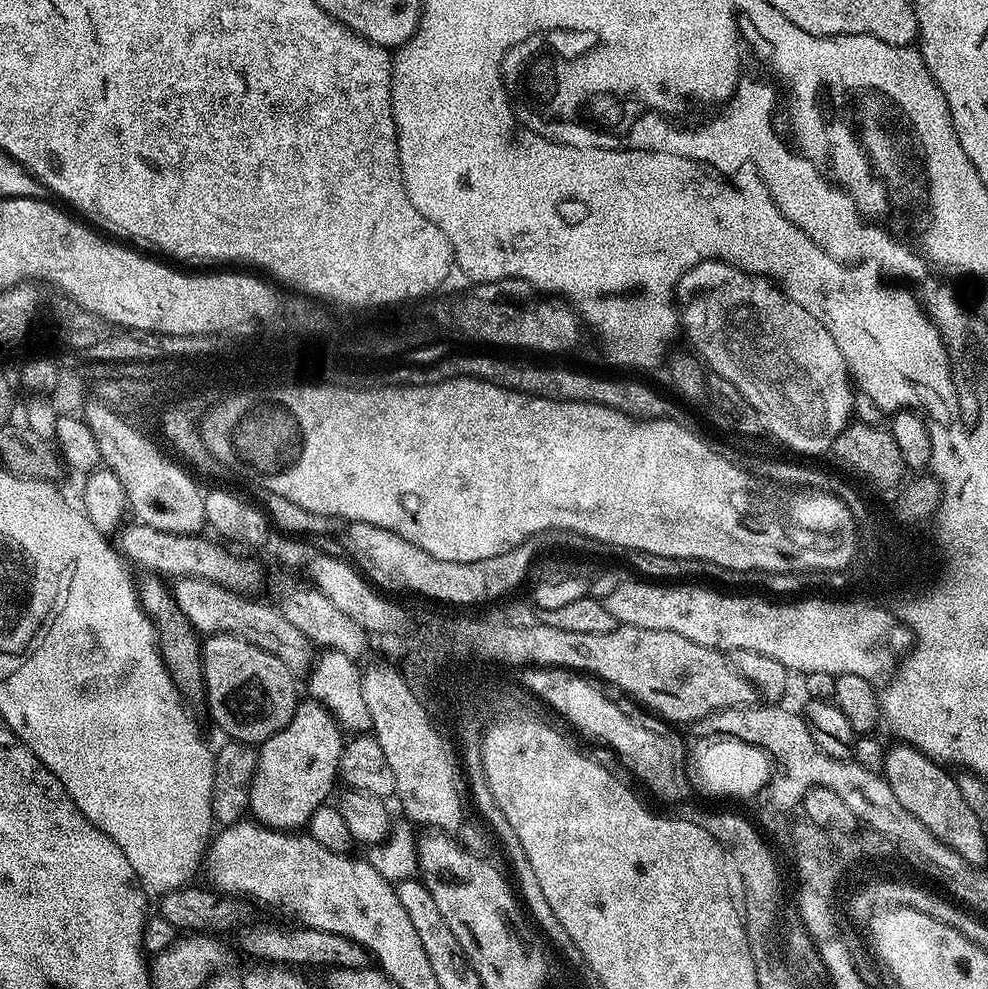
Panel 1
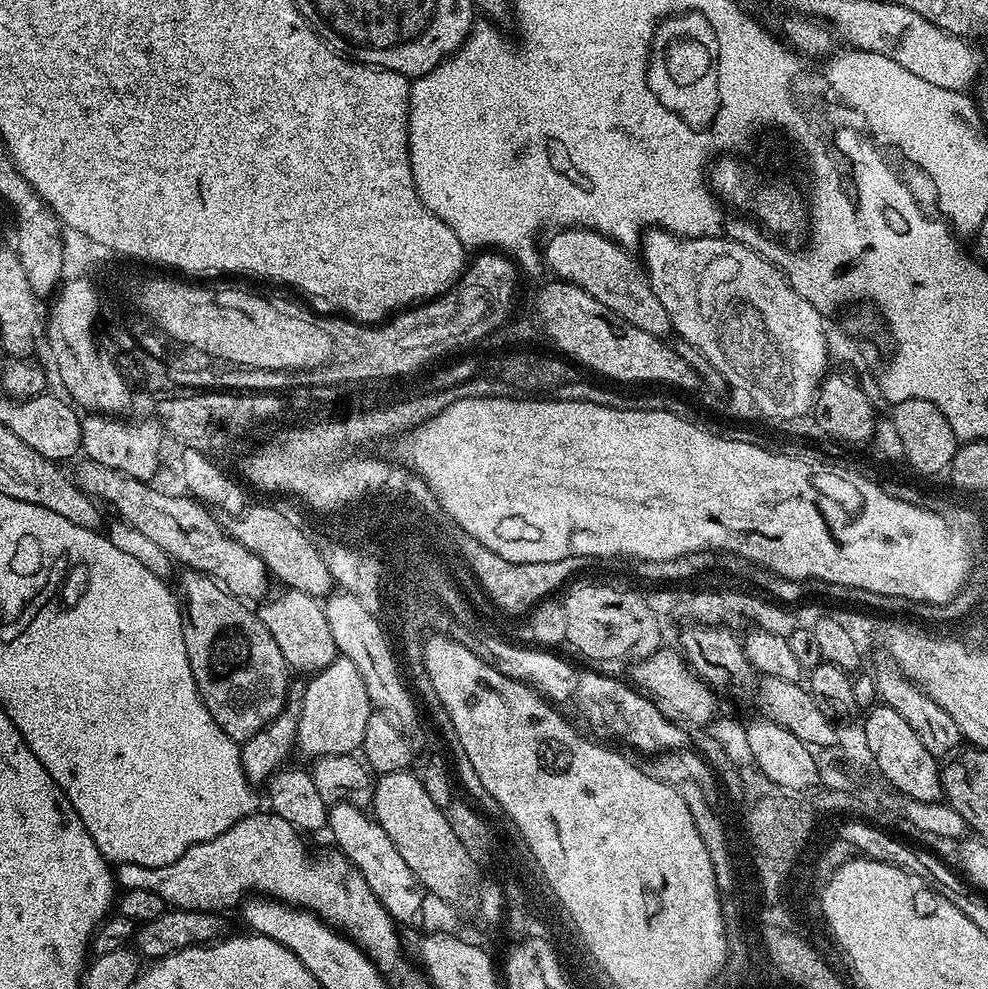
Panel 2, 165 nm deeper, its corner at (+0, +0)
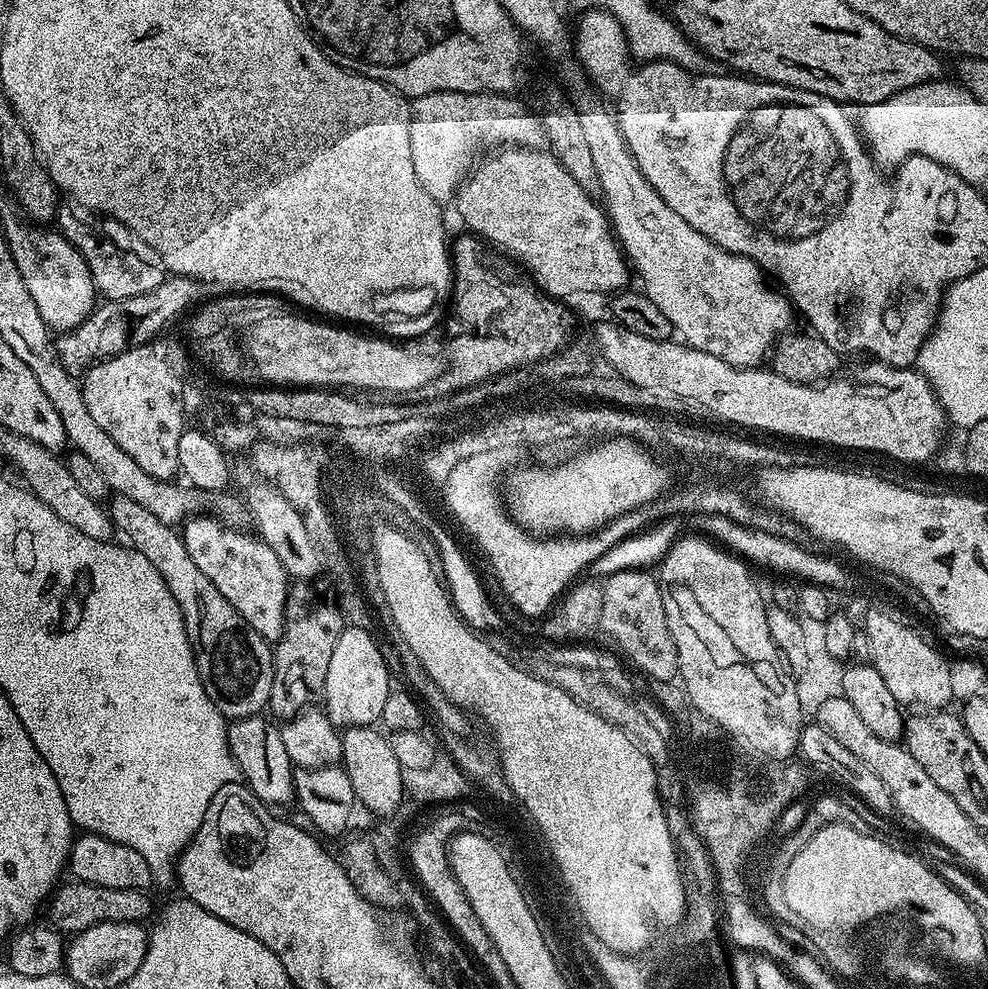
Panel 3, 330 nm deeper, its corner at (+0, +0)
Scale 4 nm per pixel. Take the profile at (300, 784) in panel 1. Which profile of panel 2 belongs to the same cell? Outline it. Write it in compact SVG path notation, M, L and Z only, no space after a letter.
M337 655L330 666L315 673L309 684L303 685L304 698L302 700L302 714L298 720L298 738L296 748L304 756L319 758L322 756L351 756L363 745L366 734L366 722L370 722L373 714L373 706L370 702L370 694L366 694L366 682L362 682L362 674L358 674L358 666L350 662L350 658Z

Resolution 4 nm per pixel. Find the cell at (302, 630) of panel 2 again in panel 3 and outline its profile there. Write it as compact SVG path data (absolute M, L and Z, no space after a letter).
M197 514L183 525L182 537L190 558L258 634L269 642L279 640L290 577L282 562L278 562L278 554L251 531L239 532L239 527L226 526L223 519L208 515Z

